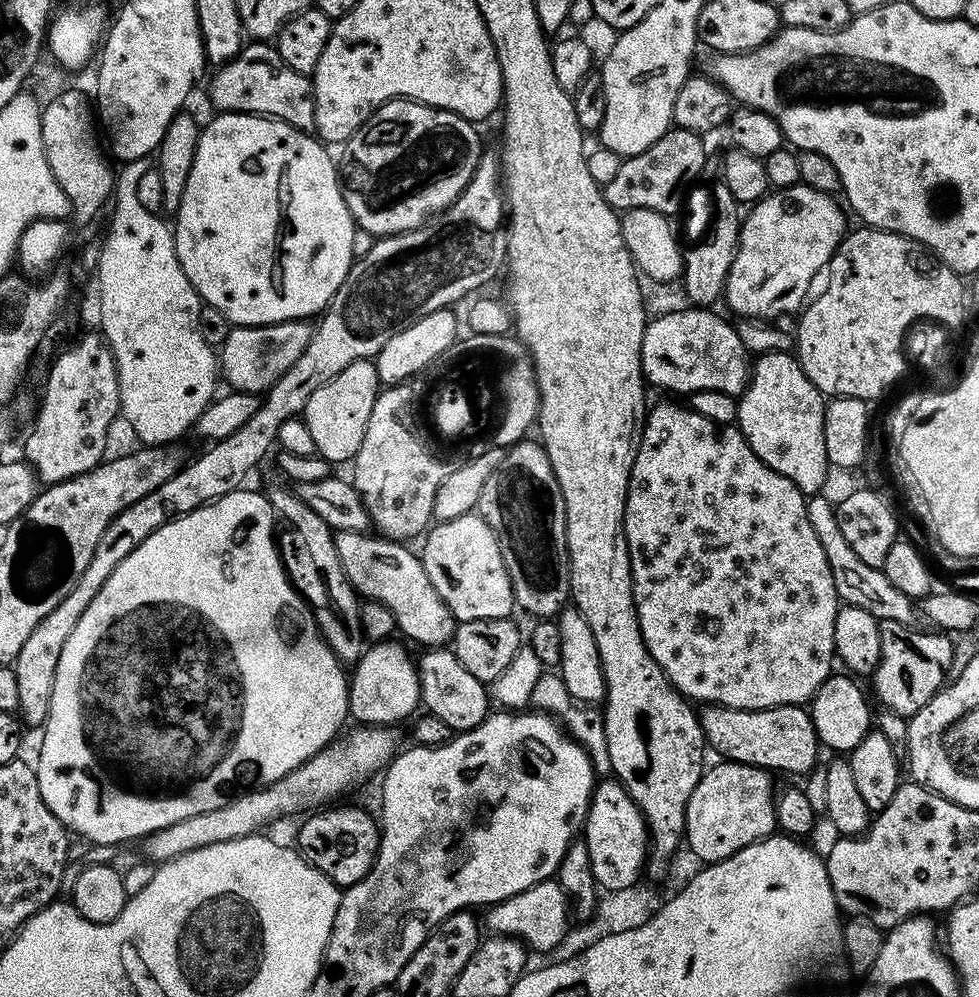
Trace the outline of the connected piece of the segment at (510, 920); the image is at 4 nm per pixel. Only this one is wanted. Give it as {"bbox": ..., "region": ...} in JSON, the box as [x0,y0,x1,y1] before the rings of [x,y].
{"bbox":[486,878,570,952],"region":[[[553,878],[538,882],[510,898],[499,900],[498,903],[491,905],[487,912],[486,928],[489,933],[513,936],[515,940],[523,940],[529,949],[537,948],[540,952],[548,952],[551,948],[558,947],[568,932],[570,901],[559,880]]]}

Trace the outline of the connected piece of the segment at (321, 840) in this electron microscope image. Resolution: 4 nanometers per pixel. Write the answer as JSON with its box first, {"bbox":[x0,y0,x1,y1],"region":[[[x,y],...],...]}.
{"bbox":[295,806,381,890],"region":[[[328,806],[323,810],[313,811],[307,818],[301,819],[295,847],[308,863],[313,864],[322,874],[326,874],[326,878],[330,878],[337,888],[343,890],[364,880],[366,874],[371,872],[376,856],[380,853],[381,825],[377,817],[373,813],[372,817],[364,808],[336,807],[338,806]]]}

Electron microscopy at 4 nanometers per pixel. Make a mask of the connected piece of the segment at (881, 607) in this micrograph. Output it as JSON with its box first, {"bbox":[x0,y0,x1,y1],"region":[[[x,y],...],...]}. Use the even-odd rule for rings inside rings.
{"bbox":[808,494,918,625],"region":[[[817,494],[808,500],[808,517],[810,526],[814,526],[814,534],[822,542],[822,550],[826,550],[826,558],[830,562],[830,574],[834,574],[834,590],[845,604],[862,606],[862,610],[870,610],[877,620],[889,620],[899,624],[911,625],[912,619],[917,619],[918,608],[913,597],[902,594],[886,578],[886,574],[874,566],[866,566],[854,550],[850,550],[850,542],[842,538],[842,530],[838,530],[838,518],[833,501],[827,500],[827,495]]]}

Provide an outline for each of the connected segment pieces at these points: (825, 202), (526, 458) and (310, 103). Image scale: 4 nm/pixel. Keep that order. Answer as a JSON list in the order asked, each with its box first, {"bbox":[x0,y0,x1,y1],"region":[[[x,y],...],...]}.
[{"bbox":[722,183,846,318],"region":[[[798,183],[792,188],[773,191],[751,205],[749,212],[752,213],[749,216],[747,213],[740,225],[740,241],[736,247],[736,257],[724,283],[722,300],[723,303],[728,303],[730,311],[737,312],[737,317],[740,318],[773,318],[772,316],[780,316],[783,312],[795,313],[805,303],[804,295],[811,290],[816,275],[820,271],[821,275],[827,269],[836,247],[846,235],[845,209],[843,207],[840,209],[832,200],[835,199],[829,193],[815,192],[813,188]]]},{"bbox":[478,438,572,618],"region":[[[525,438],[519,440],[517,444],[512,445],[511,448],[505,451],[502,462],[498,462],[498,470],[494,470],[494,474],[490,474],[490,478],[486,478],[486,486],[482,486],[478,514],[488,523],[490,530],[494,530],[494,534],[500,543],[502,562],[506,566],[506,574],[510,574],[512,593],[516,599],[515,607],[519,611],[521,608],[522,611],[529,612],[532,618],[552,618],[563,612],[572,594],[572,587],[570,586],[570,566],[568,565],[568,547],[566,546],[566,506],[562,498],[562,490],[554,478],[554,470],[550,466],[550,458],[546,454],[543,444],[537,442],[535,439]]]},{"bbox":[206,42,315,133],"region":[[[248,42],[240,49],[239,54],[230,62],[219,65],[215,69],[212,81],[206,84],[209,100],[217,113],[245,112],[251,116],[271,116],[300,132],[315,133],[314,97],[312,96],[312,81],[305,73],[294,70],[294,66],[286,66],[278,54],[278,50],[268,42]]]}]

